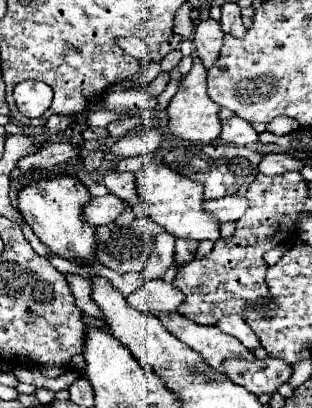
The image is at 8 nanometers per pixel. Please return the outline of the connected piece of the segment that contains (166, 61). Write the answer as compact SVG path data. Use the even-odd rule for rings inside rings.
M171 51L171 53L167 53L165 57L163 57L163 61L161 61L161 71L165 71L165 73L169 73L179 61L181 61L181 51Z

